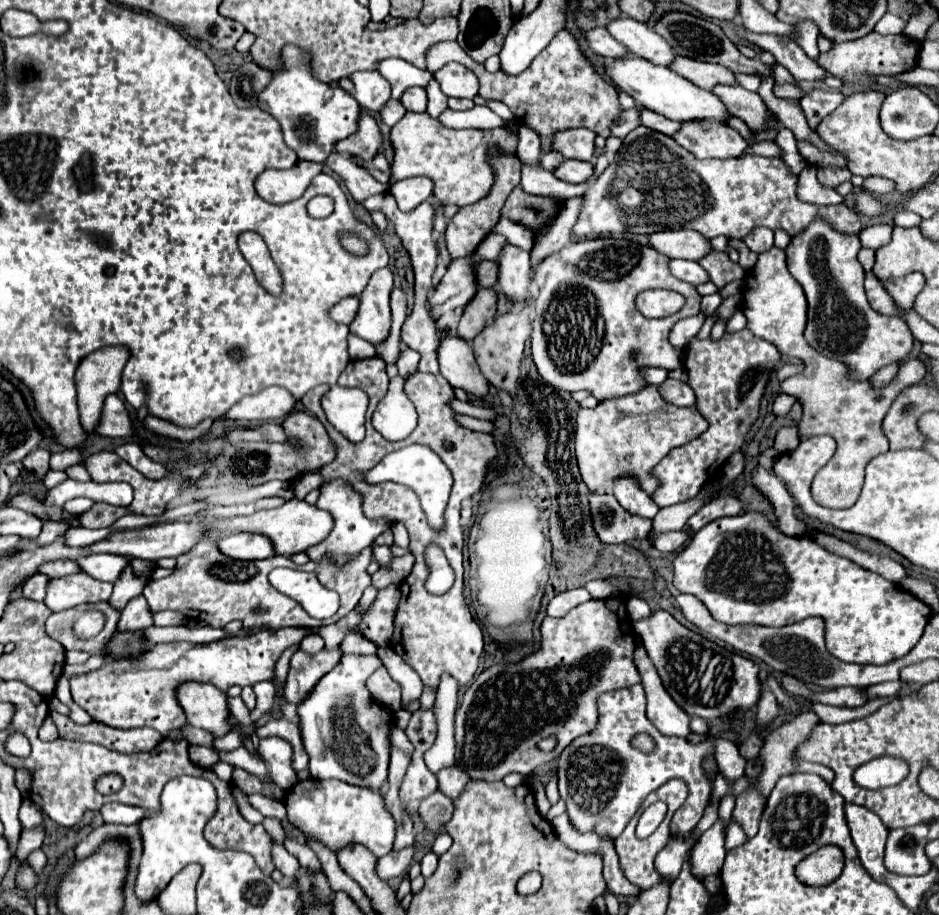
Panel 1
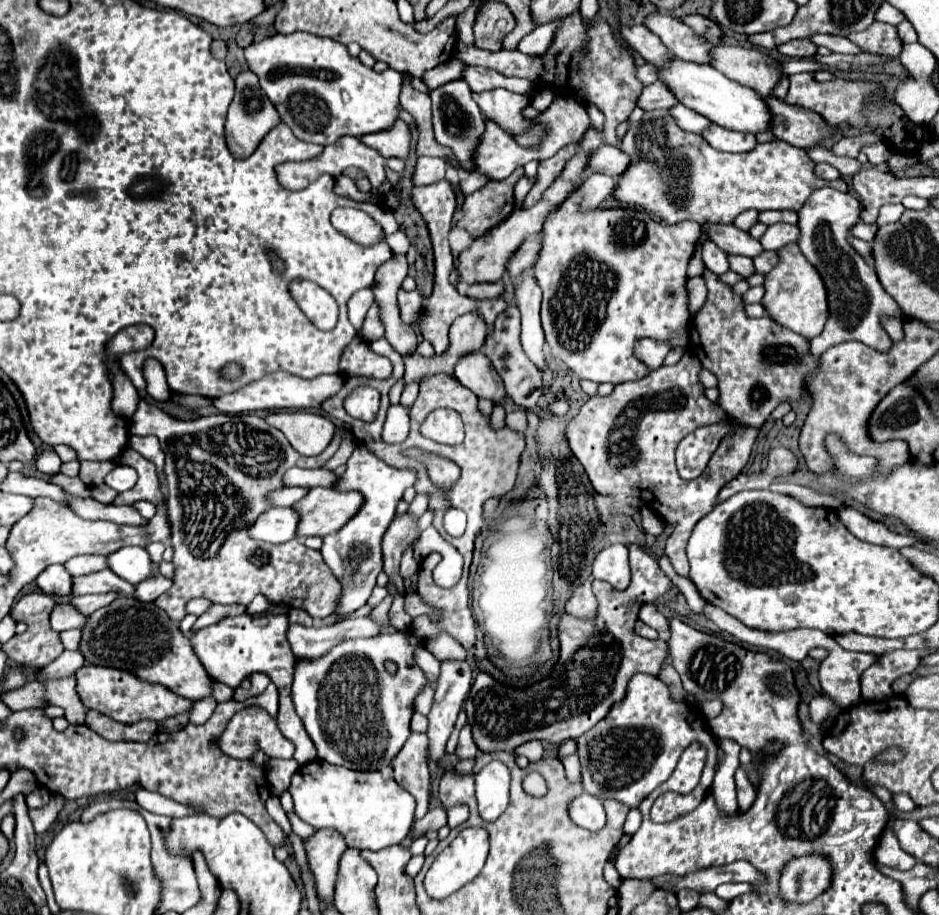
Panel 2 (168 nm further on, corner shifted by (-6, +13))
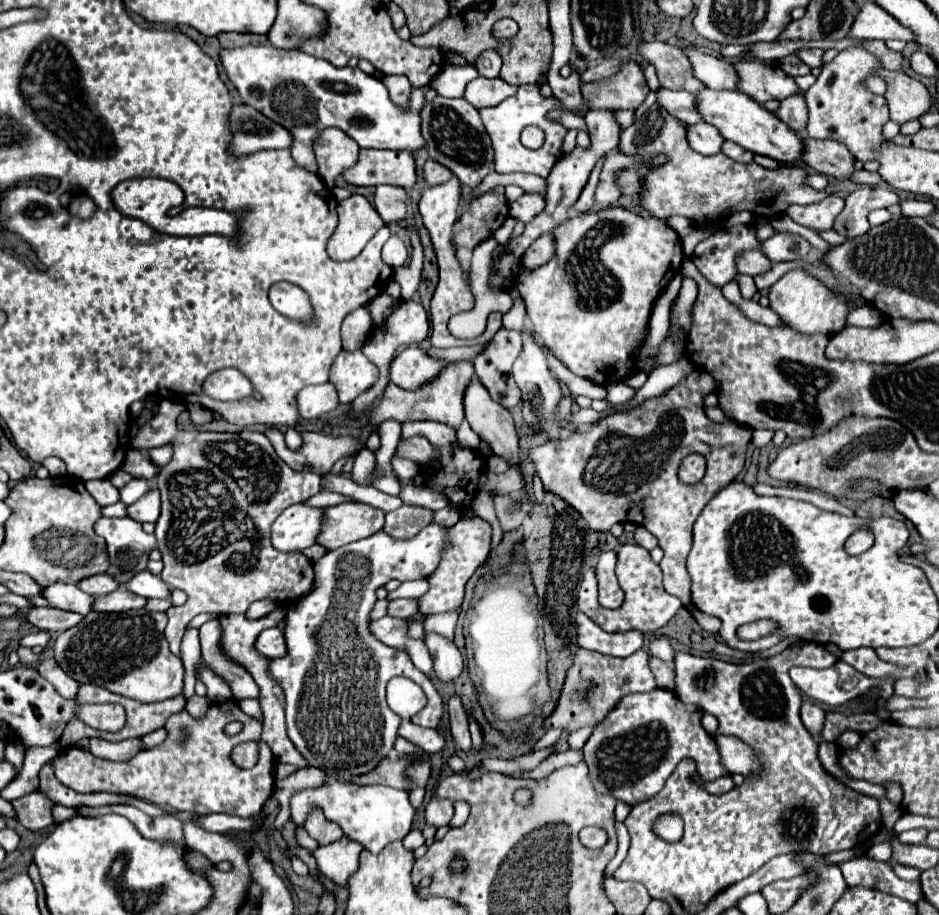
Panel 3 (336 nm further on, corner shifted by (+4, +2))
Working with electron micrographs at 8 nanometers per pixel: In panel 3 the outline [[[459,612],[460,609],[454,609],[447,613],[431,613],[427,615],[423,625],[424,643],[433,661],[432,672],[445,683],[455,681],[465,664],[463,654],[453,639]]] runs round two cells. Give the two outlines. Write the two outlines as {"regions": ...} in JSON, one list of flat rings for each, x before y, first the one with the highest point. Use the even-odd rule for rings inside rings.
{"regions":[[[454,609,447,611,447,613,431,613,431,615,427,615,423,625,425,632,435,632,445,638,449,638,449,640,453,640,454,627,456,626,459,612,460,609]],[[425,632,423,639,433,661,432,672,445,683,455,681,462,672,465,660,458,646,454,644,454,639,449,640,435,632]]]}

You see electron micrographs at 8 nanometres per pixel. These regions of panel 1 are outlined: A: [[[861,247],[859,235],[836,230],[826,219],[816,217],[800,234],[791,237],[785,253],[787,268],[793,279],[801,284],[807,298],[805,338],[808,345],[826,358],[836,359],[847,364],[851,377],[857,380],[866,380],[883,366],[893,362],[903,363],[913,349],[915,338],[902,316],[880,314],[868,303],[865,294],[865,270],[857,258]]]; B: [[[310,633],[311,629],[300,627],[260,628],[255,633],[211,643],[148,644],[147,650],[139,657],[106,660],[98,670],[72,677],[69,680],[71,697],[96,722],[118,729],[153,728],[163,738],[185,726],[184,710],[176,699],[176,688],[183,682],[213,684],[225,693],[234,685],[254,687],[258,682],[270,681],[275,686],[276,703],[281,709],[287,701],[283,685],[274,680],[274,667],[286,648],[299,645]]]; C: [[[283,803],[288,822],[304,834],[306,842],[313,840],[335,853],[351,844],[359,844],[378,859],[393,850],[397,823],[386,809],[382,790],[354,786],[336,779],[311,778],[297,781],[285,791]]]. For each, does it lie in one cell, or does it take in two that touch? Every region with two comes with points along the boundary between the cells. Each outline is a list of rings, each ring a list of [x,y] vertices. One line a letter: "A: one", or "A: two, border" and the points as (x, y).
A: one
B: one
C: one

